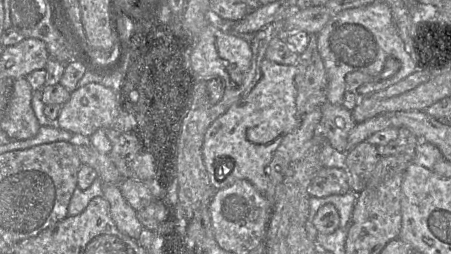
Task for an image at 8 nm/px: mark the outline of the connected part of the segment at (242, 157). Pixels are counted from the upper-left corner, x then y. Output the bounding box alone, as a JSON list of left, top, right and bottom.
[202,58,297,194]

